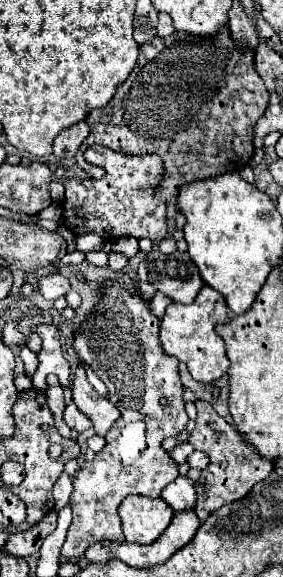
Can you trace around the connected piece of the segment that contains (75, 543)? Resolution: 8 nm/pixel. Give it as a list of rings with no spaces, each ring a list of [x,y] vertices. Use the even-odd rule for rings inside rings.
[[[100,283],[100,299],[90,311],[90,315],[78,325],[78,331],[74,331],[74,351],[78,353],[84,363],[90,363],[90,367],[96,371],[96,375],[106,383],[108,387],[108,399],[120,407],[124,413],[122,419],[106,433],[106,447],[94,457],[94,461],[88,461],[80,467],[80,471],[74,475],[74,491],[70,497],[70,507],[74,513],[72,525],[68,529],[62,557],[80,557],[84,555],[86,547],[98,541],[116,541],[124,543],[124,535],[120,529],[120,517],[118,517],[118,505],[128,495],[152,495],[158,497],[160,491],[178,477],[178,467],[174,459],[160,447],[166,437],[174,437],[180,431],[186,429],[188,415],[184,411],[184,399],[182,399],[182,383],[178,377],[178,359],[164,353],[160,341],[158,341],[158,329],[160,319],[152,313],[150,305],[142,297],[138,289],[126,289],[120,283]],[[160,399],[166,399],[166,405],[160,403]]]

